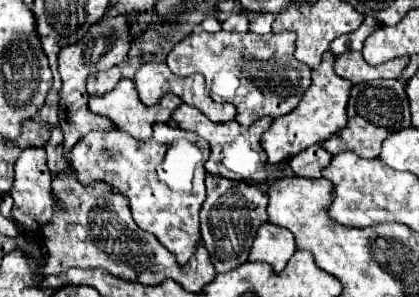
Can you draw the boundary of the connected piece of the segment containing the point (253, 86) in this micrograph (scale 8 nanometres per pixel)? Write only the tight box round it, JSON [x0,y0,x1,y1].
[167,32,311,126]

